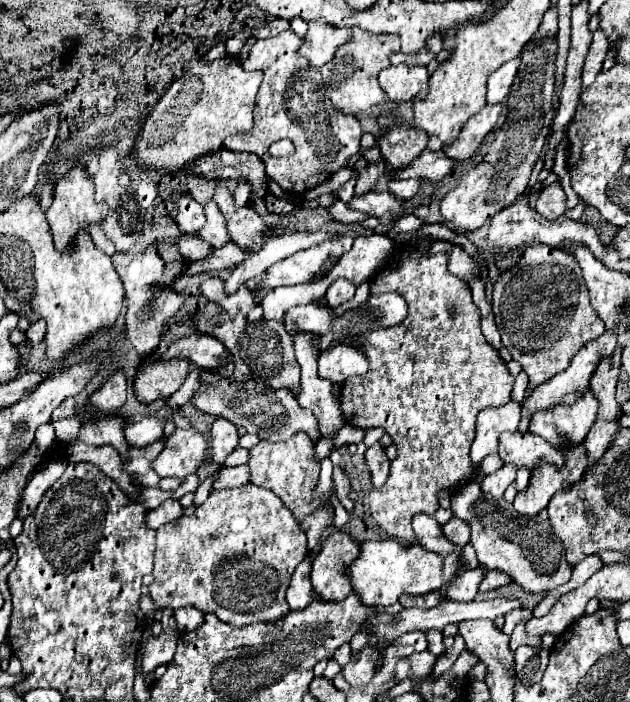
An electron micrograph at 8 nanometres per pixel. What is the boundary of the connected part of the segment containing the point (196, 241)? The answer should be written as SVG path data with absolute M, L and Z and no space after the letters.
M182 234L182 238L180 238L180 242L178 242L178 248L180 248L180 254L182 254L188 262L206 260L206 258L210 258L212 252L214 252L214 248L212 248L208 242L204 242L202 238L198 238L198 236L184 236L184 234Z

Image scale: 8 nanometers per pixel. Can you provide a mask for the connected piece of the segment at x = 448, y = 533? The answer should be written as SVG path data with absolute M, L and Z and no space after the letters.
M452 518L446 526L442 526L442 532L454 544L464 546L466 542L470 542L470 524L466 524L460 518Z

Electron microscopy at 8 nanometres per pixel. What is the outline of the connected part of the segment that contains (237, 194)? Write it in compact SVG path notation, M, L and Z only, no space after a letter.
M238 184L234 190L234 204L240 204L240 208L244 208L250 200L250 188L248 184Z

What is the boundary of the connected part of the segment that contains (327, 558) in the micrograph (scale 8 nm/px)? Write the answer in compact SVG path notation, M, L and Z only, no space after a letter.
M334 530L324 540L322 552L314 558L312 564L312 586L322 596L322 600L344 600L352 592L348 580L344 580L344 564L350 564L360 552L360 544L346 532Z

